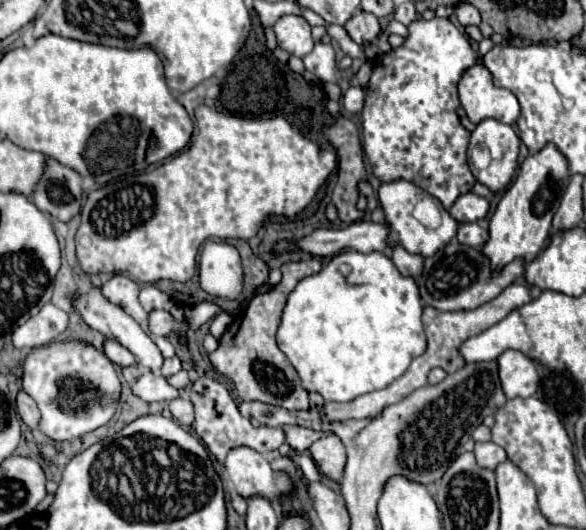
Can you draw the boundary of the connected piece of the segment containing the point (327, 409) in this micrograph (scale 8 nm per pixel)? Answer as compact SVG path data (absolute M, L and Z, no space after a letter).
M510 284L506 290L502 290L496 298L492 298L490 302L484 302L482 306L474 308L474 310L458 310L458 312L440 312L436 308L430 308L426 306L424 308L424 316L422 316L422 322L424 322L424 332L426 332L426 338L428 338L428 350L414 358L410 368L406 370L404 376L400 376L394 384L390 384L388 388L384 390L378 390L378 392L372 392L372 394L366 394L366 396L358 396L350 402L344 402L344 404L338 404L338 402L326 402L322 406L322 414L328 422L344 422L344 420L360 420L360 418L374 418L378 416L378 412L382 412L382 408L390 406L390 404L396 404L398 400L406 398L410 392L426 386L426 376L432 368L440 366L444 368L446 372L456 372L458 368L462 368L466 362L460 354L460 346L464 340L488 330L490 326L498 324L502 318L506 318L514 308L520 308L522 304L528 304L532 300L530 296L530 290L528 286L524 284Z

